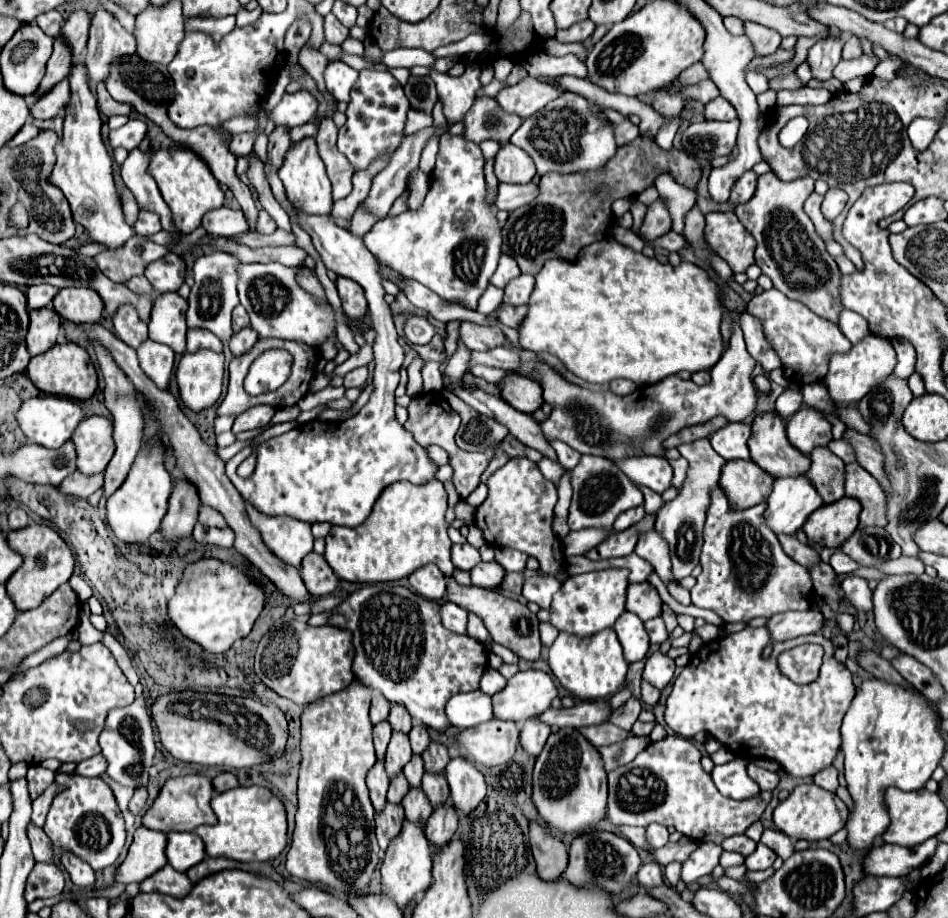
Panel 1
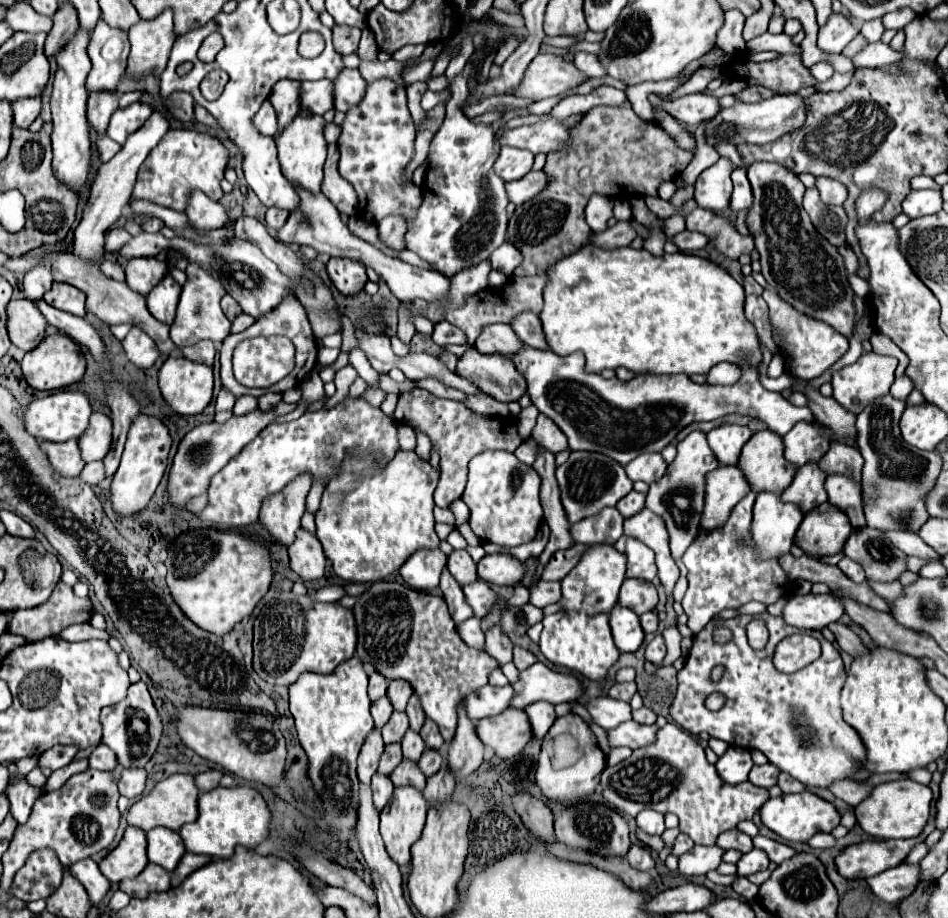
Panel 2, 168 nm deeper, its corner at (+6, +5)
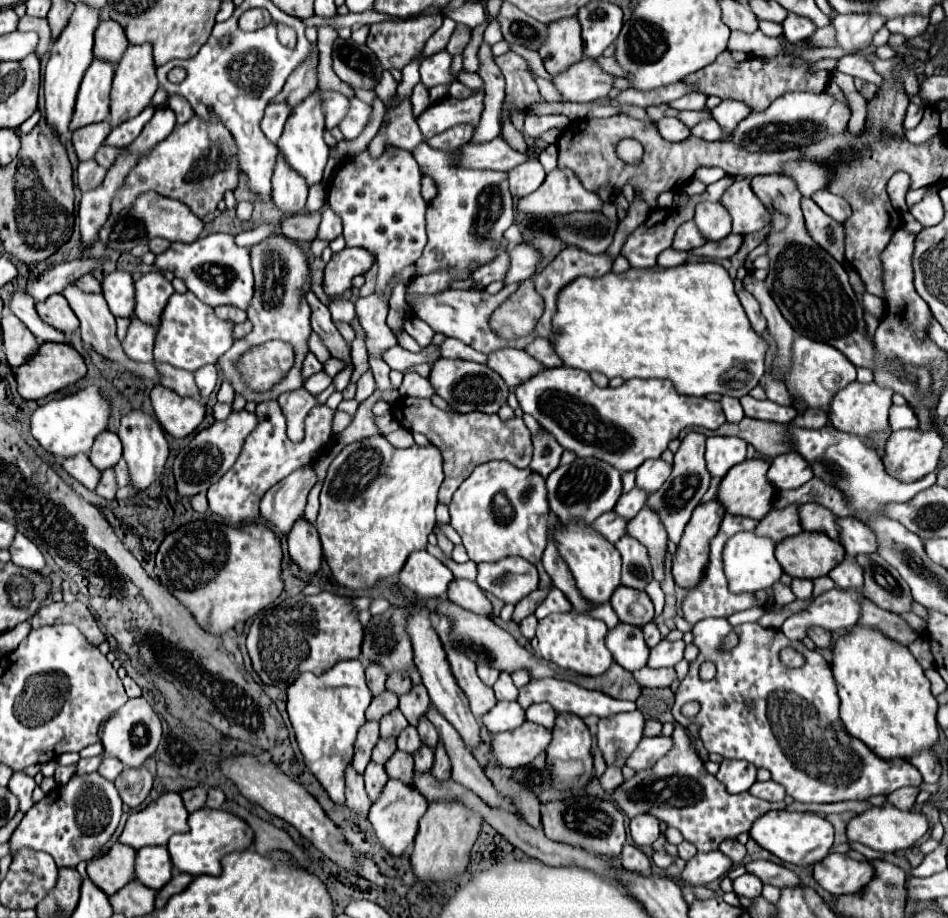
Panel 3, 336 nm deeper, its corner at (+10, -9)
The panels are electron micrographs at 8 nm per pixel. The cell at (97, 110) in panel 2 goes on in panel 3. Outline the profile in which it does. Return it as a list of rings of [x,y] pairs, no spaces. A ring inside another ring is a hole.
[[[102,121],[102,123],[94,123],[94,125],[86,125],[86,127],[76,129],[72,133],[72,143],[78,153],[78,159],[80,161],[92,159],[96,155],[96,151],[104,145],[104,139],[108,137],[110,131],[112,131],[110,121]]]

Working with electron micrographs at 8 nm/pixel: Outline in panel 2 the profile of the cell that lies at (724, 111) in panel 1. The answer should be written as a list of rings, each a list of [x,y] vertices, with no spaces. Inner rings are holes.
[[[702,93],[686,95],[674,101],[662,101],[658,95],[650,95],[650,103],[666,109],[674,119],[686,125],[698,125],[706,119],[716,117],[716,113],[720,111],[718,99],[712,95],[702,95]]]

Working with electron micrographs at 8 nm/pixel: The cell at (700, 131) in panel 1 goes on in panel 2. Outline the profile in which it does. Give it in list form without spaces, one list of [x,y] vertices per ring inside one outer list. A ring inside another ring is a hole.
[[[784,93],[774,95],[770,99],[758,101],[758,103],[734,103],[728,109],[722,109],[706,127],[706,139],[710,145],[716,143],[756,143],[766,145],[772,141],[778,141],[778,137],[784,137],[786,133],[792,133],[794,129],[800,129],[806,121],[806,99],[802,99],[798,93]]]

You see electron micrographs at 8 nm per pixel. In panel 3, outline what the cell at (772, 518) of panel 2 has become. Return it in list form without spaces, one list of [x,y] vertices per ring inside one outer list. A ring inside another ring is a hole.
[[[754,531],[736,533],[724,547],[724,571],[730,583],[730,591],[756,593],[760,589],[772,587],[772,583],[776,583],[782,575],[782,567],[774,557],[774,549],[776,549],[776,543],[772,539],[758,537]]]

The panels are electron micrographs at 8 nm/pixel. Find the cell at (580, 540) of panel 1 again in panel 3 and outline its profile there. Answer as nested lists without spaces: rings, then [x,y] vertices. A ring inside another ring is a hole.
[[[612,511],[606,513],[606,515],[600,515],[594,523],[592,523],[592,529],[602,535],[606,541],[610,543],[616,543],[624,533],[626,533],[626,521],[624,519],[618,519],[618,515],[614,515]]]

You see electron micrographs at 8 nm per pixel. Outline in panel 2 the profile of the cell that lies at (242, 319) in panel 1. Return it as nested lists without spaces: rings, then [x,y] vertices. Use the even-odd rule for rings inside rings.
[[[224,295],[220,305],[222,305],[222,311],[224,311],[224,313],[226,313],[230,319],[232,319],[232,317],[236,317],[236,315],[242,311],[242,309],[240,309],[240,305],[238,305],[238,303],[236,303],[236,301],[234,301],[230,295]]]

